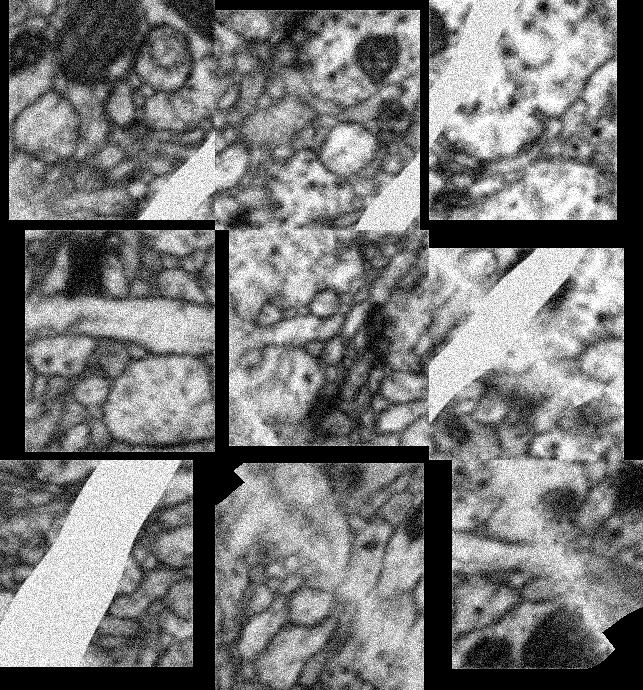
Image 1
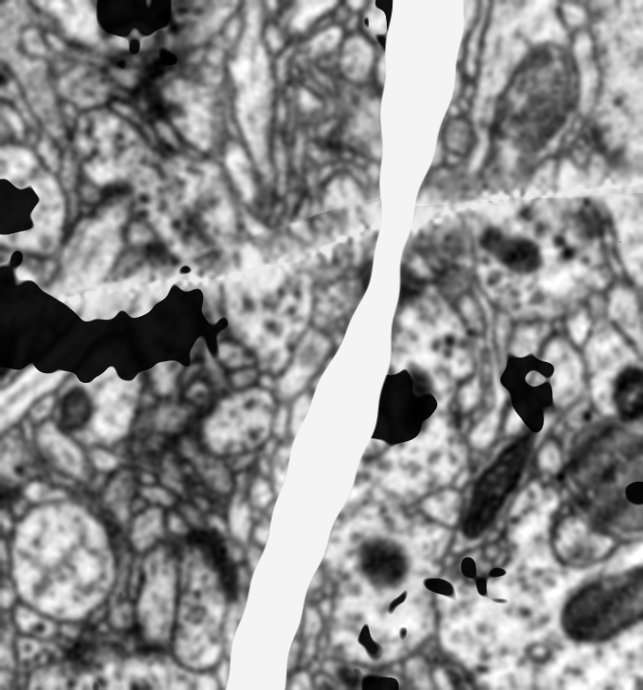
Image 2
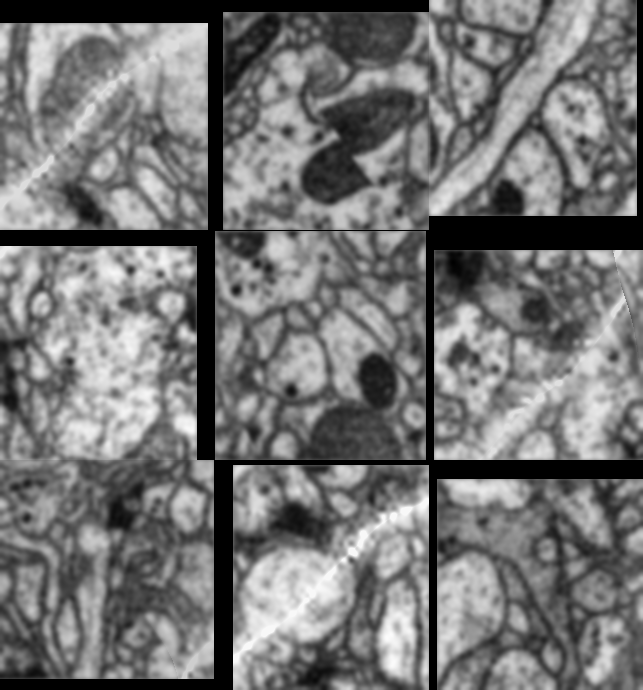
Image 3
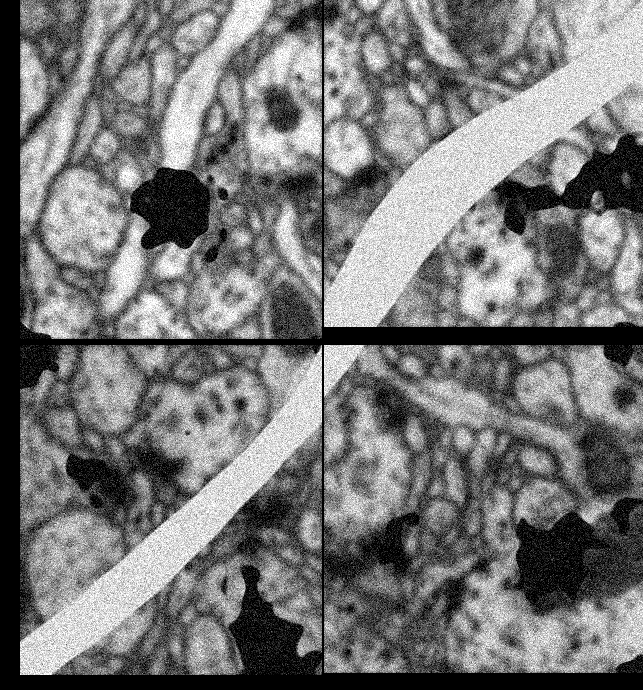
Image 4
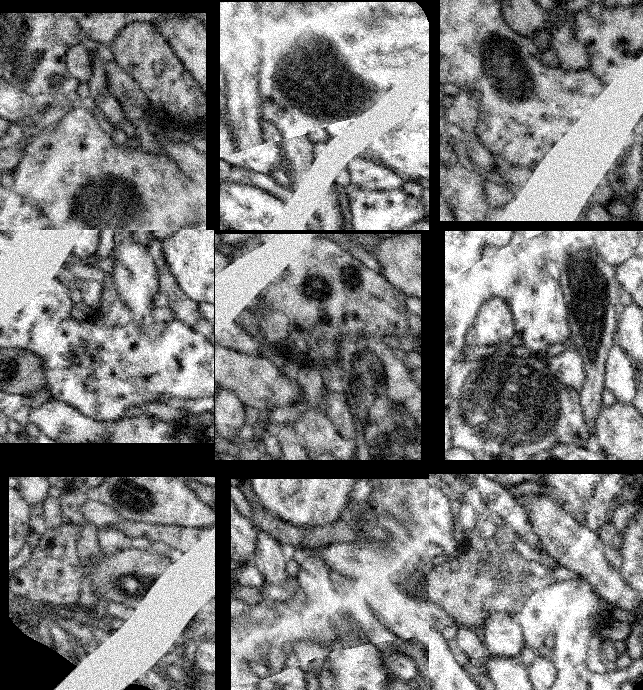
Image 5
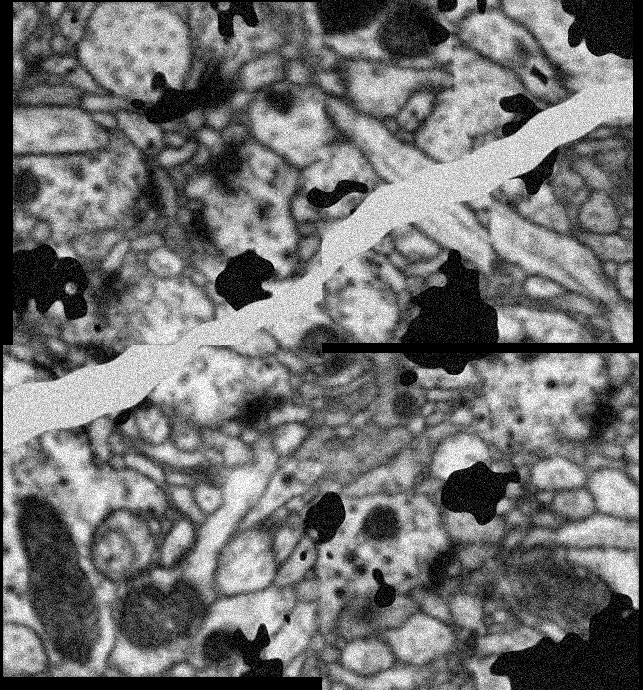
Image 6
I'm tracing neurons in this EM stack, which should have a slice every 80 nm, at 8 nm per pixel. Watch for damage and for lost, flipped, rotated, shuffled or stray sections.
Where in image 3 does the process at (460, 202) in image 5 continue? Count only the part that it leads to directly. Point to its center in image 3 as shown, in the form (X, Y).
(267, 334)

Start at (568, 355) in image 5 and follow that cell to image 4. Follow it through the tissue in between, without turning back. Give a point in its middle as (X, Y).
(539, 461)

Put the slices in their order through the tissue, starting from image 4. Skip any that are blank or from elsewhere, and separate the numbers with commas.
4, 6, 1, 3, 2, 5

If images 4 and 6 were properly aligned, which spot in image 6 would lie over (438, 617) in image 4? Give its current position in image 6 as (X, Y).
(35, 352)

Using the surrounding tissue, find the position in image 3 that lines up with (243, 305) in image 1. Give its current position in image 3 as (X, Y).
(90, 263)

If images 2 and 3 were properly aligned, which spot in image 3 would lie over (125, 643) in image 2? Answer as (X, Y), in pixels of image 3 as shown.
(364, 667)

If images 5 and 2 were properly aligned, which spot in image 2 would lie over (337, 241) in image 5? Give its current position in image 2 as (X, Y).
(473, 266)

